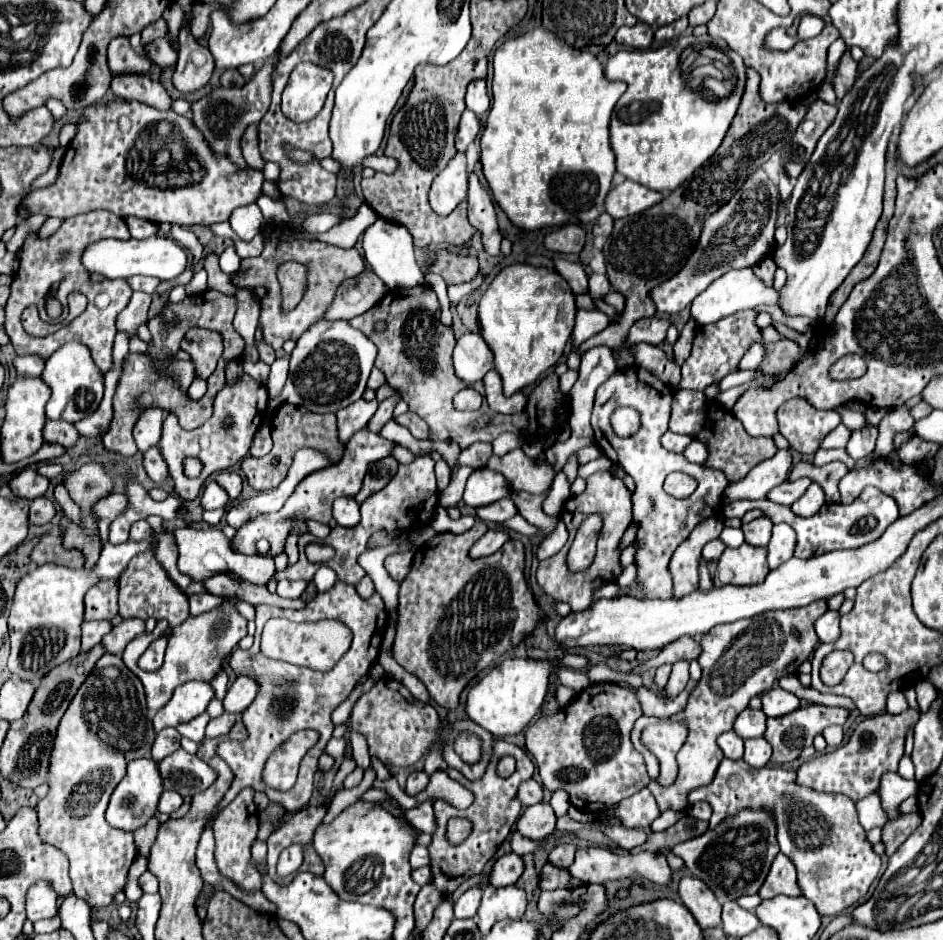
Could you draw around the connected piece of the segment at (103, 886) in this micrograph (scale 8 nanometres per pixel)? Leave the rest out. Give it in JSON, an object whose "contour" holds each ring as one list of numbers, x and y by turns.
{"contour":[[106,652,96,662,94,670,80,686,66,714,60,720,54,740,54,750,50,756,50,774,48,774,50,792,36,806,38,822,40,822,40,838,68,856,74,894,84,898,90,906,102,908,112,904,112,896,118,890,124,890,126,886,128,868,136,858,136,844,132,842,130,832,116,830,106,822,104,810,108,806,112,790,126,774,126,764,134,758,144,758,146,752,150,752,154,738,156,734,152,728,152,720,148,716,142,682,124,666,118,654]]}

